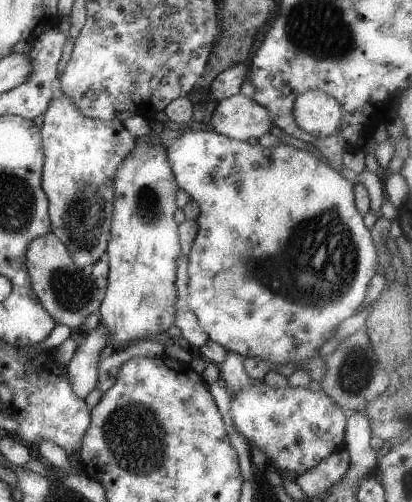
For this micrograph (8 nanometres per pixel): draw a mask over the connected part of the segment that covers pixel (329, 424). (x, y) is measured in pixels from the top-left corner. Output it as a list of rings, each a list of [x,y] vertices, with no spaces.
[[[252,383],[230,395],[232,425],[245,437],[250,452],[262,450],[268,458],[267,465],[277,472],[294,478],[343,447],[346,412],[322,391],[311,392],[305,387],[293,388],[288,385],[275,389],[265,383]]]

